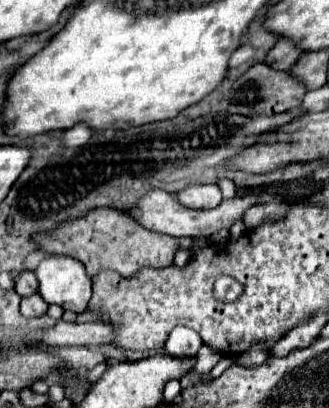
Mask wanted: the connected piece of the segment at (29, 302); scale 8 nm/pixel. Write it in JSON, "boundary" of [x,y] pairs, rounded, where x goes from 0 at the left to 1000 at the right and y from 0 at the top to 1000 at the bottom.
{"boundary":[[[100,721],[100,725],[64,735],[64,770],[76,779],[131,775],[131,770],[143,770],[143,755],[149,755],[149,745],[119,721]]]}

